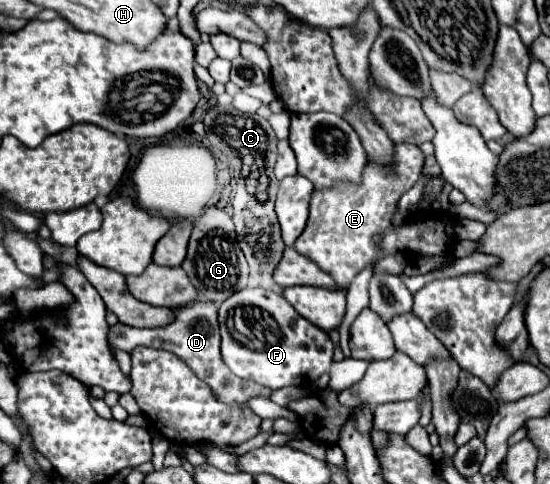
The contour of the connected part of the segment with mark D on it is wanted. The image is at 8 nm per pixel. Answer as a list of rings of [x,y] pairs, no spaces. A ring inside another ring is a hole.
[[[195,301],[193,305],[187,305],[179,311],[175,311],[175,321],[161,329],[135,329],[123,323],[117,323],[109,329],[109,345],[115,349],[131,351],[137,345],[147,345],[155,349],[165,349],[175,353],[179,359],[183,359],[197,377],[201,377],[213,393],[227,403],[247,403],[253,397],[269,397],[271,389],[265,389],[263,385],[255,385],[255,381],[243,381],[231,373],[223,365],[223,357],[219,353],[219,323],[217,323],[217,307],[209,301]]]

